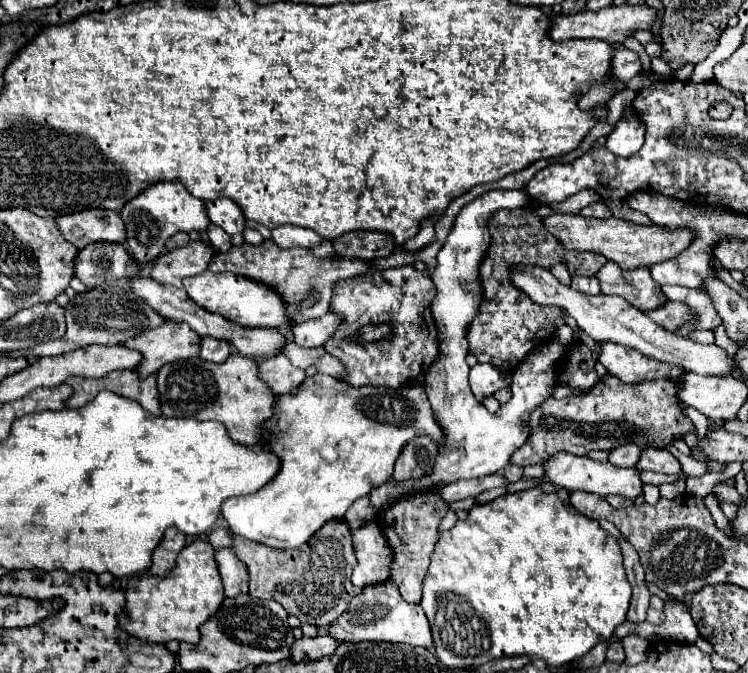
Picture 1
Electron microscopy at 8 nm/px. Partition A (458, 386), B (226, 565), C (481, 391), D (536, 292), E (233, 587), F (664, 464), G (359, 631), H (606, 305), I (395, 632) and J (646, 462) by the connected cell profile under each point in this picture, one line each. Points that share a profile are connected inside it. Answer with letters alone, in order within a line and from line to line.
A
B E
C
D H
F J
G I

